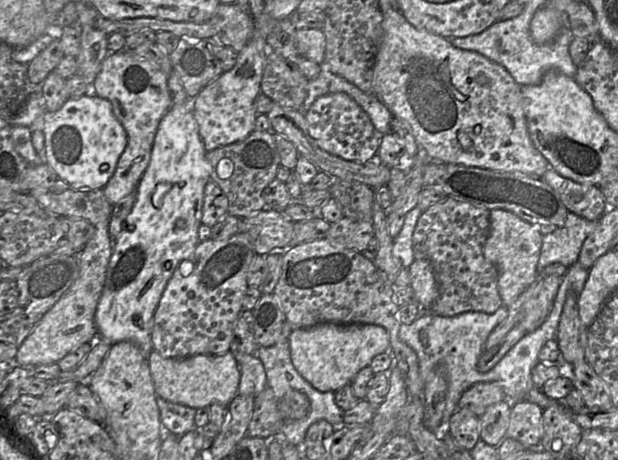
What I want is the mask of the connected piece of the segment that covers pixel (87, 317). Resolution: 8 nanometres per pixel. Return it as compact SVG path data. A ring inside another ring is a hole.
M109 223L95 225L95 233L77 255L79 275L69 290L44 314L31 333L18 348L16 361L21 367L57 363L68 353L85 343L93 343L98 337L95 312L100 299L106 271L113 250L109 235Z

